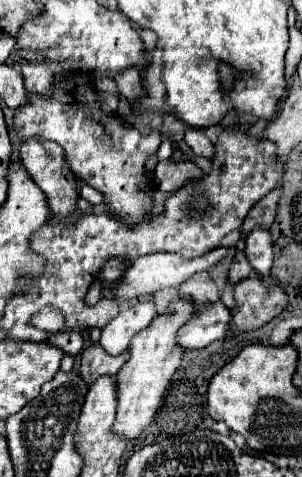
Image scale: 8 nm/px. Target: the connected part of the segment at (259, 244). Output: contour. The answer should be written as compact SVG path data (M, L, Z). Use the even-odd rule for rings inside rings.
M252 231L246 237L246 249L244 251L246 251L248 263L258 273L258 277L264 277L270 273L272 259L274 259L270 231Z

